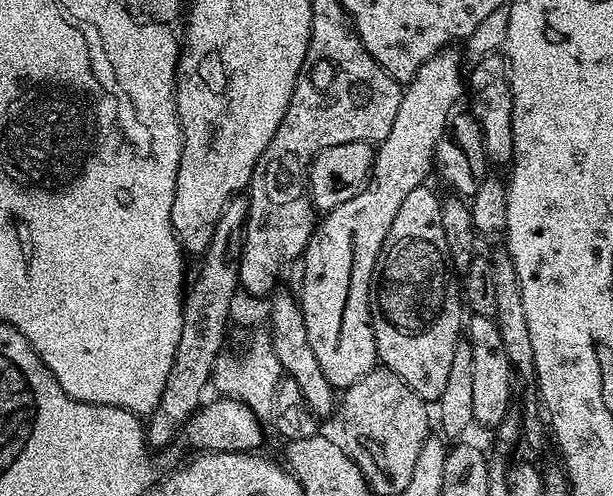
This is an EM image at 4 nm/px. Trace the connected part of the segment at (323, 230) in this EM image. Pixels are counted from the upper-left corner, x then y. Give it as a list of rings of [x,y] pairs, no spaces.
[[[448,46],[421,66],[417,74],[403,88],[401,106],[397,106],[397,118],[393,118],[393,126],[384,140],[378,141],[373,152],[371,179],[361,191],[349,202],[341,202],[333,211],[326,213],[316,223],[315,231],[301,257],[303,264],[303,293],[297,299],[303,310],[305,330],[309,334],[309,346],[313,346],[313,355],[321,362],[321,370],[325,378],[336,390],[345,390],[353,386],[365,374],[377,367],[375,355],[375,335],[371,325],[371,286],[375,275],[375,263],[381,254],[381,246],[385,242],[385,234],[389,234],[389,226],[393,226],[393,218],[397,218],[397,210],[401,210],[401,202],[412,190],[424,187],[428,183],[427,175],[432,175],[433,161],[437,142],[445,130],[447,120],[453,115],[455,103],[465,96],[465,68],[461,63],[460,53]]]

